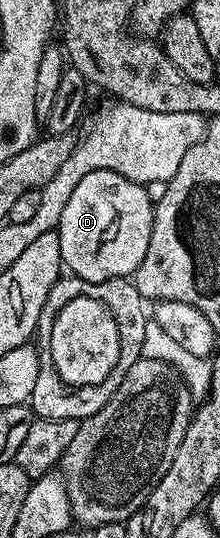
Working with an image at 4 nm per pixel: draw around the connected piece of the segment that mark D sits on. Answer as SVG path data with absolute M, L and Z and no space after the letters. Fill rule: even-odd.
M90 171L74 187L60 220L62 262L73 278L89 285L103 286L115 277L131 278L146 259L150 231L156 214L145 186L134 183L114 171Z

